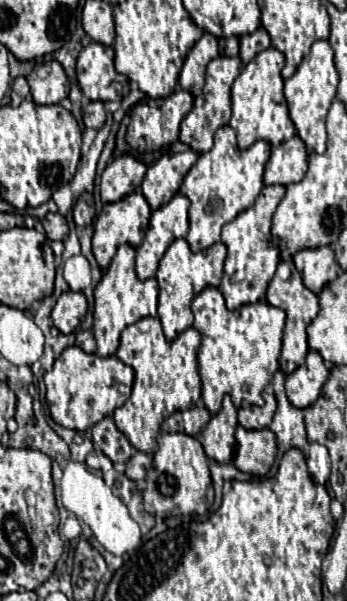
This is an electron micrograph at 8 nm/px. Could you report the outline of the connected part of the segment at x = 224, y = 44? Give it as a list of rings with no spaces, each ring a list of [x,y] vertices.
[[[238,36],[220,38],[218,42],[220,42],[220,54],[230,54],[230,56],[238,54]]]

